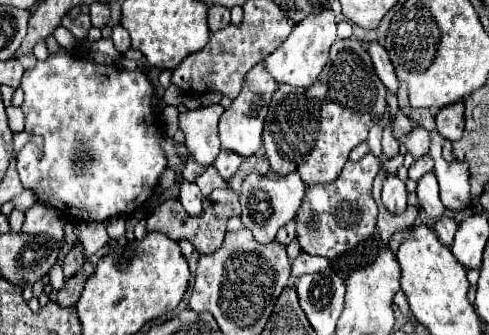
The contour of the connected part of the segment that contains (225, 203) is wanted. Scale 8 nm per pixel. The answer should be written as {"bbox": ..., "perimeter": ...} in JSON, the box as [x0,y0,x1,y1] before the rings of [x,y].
{"bbox":[166,189,240,255],"perimeter":[[[232,189],[212,191],[204,201],[202,213],[196,217],[188,215],[184,211],[184,207],[180,205],[180,201],[174,199],[174,209],[170,209],[170,213],[166,213],[166,221],[170,221],[170,225],[166,225],[166,235],[174,241],[182,241],[182,239],[190,241],[200,255],[212,255],[216,249],[220,249],[220,245],[224,241],[224,233],[226,233],[226,221],[234,215],[240,215],[240,201]]]}

